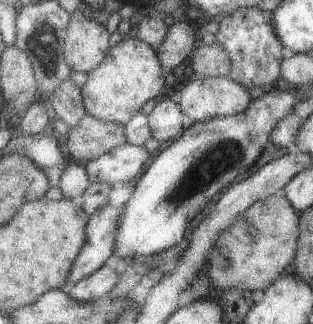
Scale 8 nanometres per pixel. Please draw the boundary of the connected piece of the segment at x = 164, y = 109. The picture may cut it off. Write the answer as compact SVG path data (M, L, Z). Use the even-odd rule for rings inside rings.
M171 98L158 100L148 116L148 124L153 138L162 144L176 140L183 132L183 116L180 105Z

